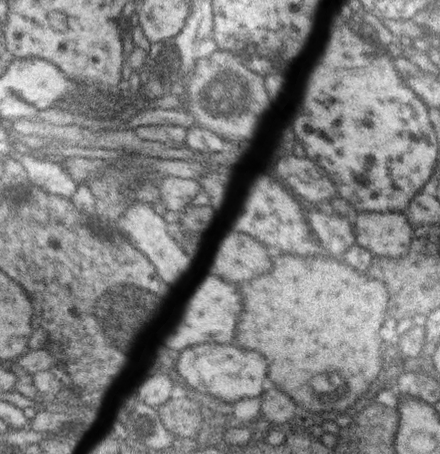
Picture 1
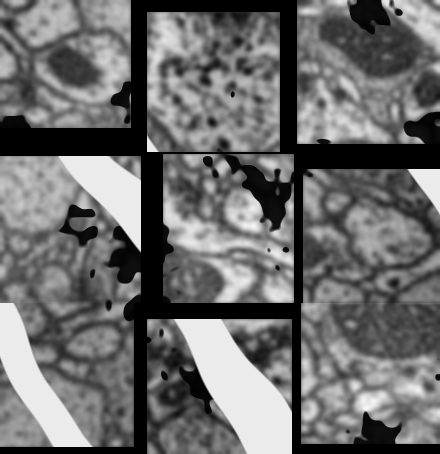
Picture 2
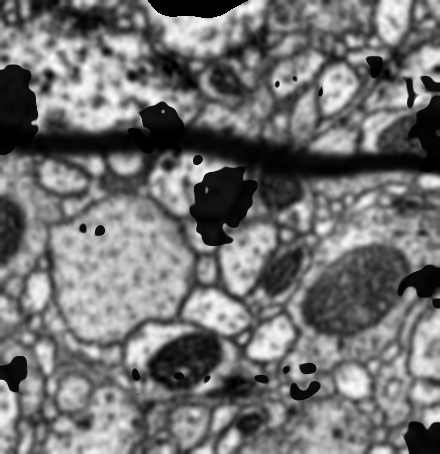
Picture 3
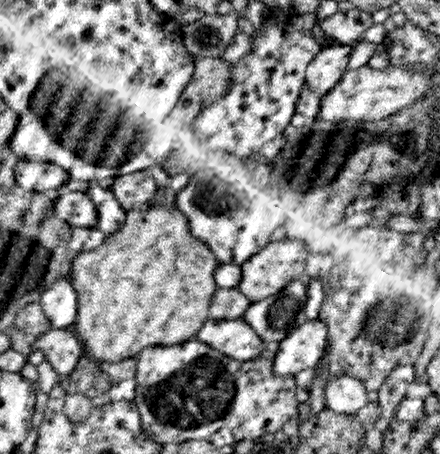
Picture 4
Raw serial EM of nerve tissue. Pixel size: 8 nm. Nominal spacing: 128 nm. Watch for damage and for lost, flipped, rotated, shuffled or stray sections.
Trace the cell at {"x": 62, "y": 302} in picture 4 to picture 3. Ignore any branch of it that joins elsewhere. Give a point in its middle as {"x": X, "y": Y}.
{"x": 38, "y": 293}

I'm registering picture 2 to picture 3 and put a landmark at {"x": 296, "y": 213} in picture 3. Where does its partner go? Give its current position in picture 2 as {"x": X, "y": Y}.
{"x": 409, "y": 109}

